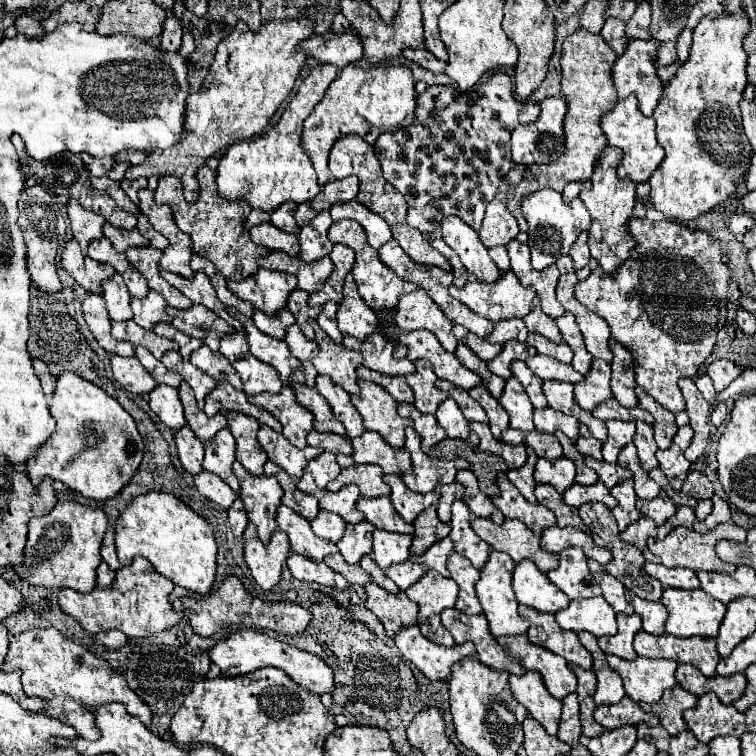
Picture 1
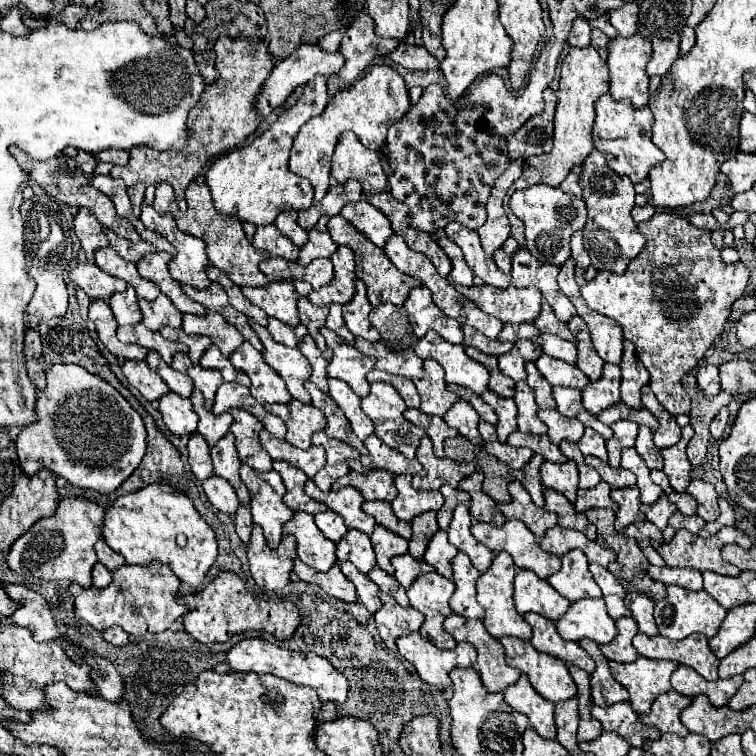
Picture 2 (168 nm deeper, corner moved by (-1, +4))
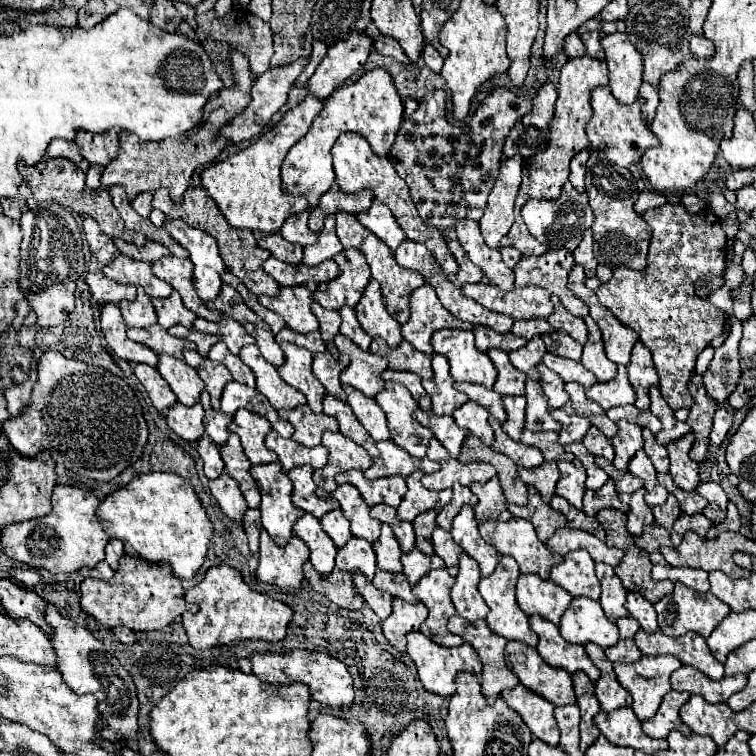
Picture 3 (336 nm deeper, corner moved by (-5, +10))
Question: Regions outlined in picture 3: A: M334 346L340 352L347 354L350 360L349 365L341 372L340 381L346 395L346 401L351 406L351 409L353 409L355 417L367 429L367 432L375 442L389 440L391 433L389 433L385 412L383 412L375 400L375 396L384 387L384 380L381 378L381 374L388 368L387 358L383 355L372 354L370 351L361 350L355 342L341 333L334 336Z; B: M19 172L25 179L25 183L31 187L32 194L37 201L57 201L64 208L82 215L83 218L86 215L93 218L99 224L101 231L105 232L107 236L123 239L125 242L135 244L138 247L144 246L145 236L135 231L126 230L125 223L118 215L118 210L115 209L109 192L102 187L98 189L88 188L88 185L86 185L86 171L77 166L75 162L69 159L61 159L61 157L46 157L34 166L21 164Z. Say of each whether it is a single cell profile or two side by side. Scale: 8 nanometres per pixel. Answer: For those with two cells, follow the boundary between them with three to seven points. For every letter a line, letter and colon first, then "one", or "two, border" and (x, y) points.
A: two, border (342, 384), (349, 383), (374, 399)
B: one

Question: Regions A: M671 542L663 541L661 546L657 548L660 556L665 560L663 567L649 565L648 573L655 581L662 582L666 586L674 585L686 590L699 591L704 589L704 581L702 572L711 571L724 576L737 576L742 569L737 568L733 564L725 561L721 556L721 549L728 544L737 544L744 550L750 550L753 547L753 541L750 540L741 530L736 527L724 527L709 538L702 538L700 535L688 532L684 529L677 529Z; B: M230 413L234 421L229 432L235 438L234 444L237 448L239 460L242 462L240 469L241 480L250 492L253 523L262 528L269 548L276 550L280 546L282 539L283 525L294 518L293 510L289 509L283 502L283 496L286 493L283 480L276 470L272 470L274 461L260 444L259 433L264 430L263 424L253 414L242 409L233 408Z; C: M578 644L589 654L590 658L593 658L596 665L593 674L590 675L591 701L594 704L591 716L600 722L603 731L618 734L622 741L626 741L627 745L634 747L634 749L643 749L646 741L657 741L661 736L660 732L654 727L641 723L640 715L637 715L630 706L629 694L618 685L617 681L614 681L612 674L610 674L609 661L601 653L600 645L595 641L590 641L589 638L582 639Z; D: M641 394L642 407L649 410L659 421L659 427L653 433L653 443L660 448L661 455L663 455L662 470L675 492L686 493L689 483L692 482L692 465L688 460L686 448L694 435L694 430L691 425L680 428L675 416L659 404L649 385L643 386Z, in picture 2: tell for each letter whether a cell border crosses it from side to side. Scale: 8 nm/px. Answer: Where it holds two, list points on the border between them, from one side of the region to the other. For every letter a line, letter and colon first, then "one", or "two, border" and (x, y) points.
A: two, border (666, 565), (670, 567), (693, 567), (701, 573)
B: two, border (242, 464), (245, 463), (259, 471), (269, 471), (271, 468)
C: two, border (628, 701), (611, 704), (594, 706)
D: two, border (682, 428), (680, 437), (674, 444), (660, 449)

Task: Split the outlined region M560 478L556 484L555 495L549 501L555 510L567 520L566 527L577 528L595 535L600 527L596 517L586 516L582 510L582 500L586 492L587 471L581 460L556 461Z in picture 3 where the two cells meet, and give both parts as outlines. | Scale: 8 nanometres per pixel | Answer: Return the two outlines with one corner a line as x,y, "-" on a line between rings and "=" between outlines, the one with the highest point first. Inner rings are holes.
581,460
556,461
560,478
556,484
555,493
567,499
574,508
582,509
582,500
586,492
585,482
587,471
=
557,493
552,496
549,505
565,516
567,520
566,527
568,528
577,528
595,535
600,527
596,517
586,516
582,509
574,508
567,499
563,498
563,496
558,496

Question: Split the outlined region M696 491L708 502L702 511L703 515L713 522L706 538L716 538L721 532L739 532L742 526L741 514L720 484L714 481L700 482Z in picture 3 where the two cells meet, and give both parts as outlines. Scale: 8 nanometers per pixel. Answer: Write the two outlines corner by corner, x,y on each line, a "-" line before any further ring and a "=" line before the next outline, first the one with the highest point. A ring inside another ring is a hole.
714,481
700,482
696,491
708,502
702,511
703,515
707,516
714,524
723,522
730,499
720,484
=
729,501
729,503
727,503
725,520
718,524
713,523
711,529
707,531
706,538
716,538
717,535
721,535
721,532
739,532
741,526
741,514
738,511
736,505
733,502

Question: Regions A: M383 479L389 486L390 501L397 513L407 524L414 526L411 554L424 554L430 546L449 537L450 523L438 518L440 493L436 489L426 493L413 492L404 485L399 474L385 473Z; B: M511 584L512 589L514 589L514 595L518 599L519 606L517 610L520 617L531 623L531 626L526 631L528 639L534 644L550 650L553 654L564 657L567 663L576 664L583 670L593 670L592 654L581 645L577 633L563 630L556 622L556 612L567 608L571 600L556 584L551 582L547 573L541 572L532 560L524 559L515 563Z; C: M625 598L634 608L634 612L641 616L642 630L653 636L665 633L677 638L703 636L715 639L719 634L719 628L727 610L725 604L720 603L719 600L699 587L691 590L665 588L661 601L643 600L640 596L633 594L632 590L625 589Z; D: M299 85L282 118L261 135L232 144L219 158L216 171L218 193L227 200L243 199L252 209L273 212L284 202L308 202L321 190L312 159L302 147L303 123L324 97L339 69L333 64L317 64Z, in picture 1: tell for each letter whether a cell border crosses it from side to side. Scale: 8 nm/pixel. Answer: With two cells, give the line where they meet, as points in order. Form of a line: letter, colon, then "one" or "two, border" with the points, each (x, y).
A: two, border (436, 507), (429, 505), (415, 518), (413, 523)
B: two, border (519, 604), (522, 603), (554, 615)
C: two, border (661, 601), (667, 609), (667, 618), (664, 623), (665, 632)
D: one

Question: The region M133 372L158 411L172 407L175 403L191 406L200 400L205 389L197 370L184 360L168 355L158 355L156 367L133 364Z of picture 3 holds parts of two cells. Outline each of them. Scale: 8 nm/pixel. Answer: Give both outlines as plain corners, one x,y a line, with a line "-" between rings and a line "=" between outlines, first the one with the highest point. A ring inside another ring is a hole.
158,355
156,364
158,375
169,384
178,403
191,406
200,400
202,390
205,389
197,370
185,364
184,360
168,355
=
142,363
133,365
133,372
140,384
147,390
147,395
151,399
154,408
163,411
164,408
172,407
173,404
178,403
174,392
170,391
169,384
166,384
166,380
158,375
156,367

